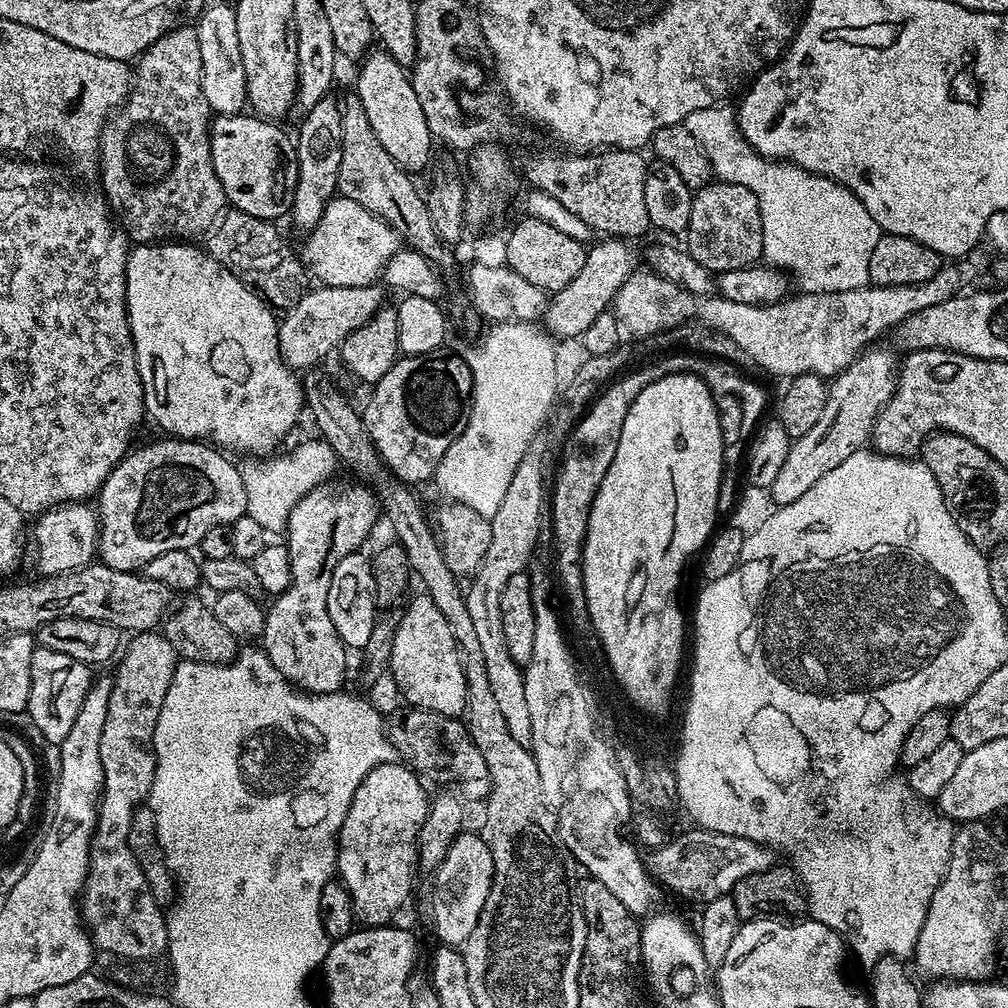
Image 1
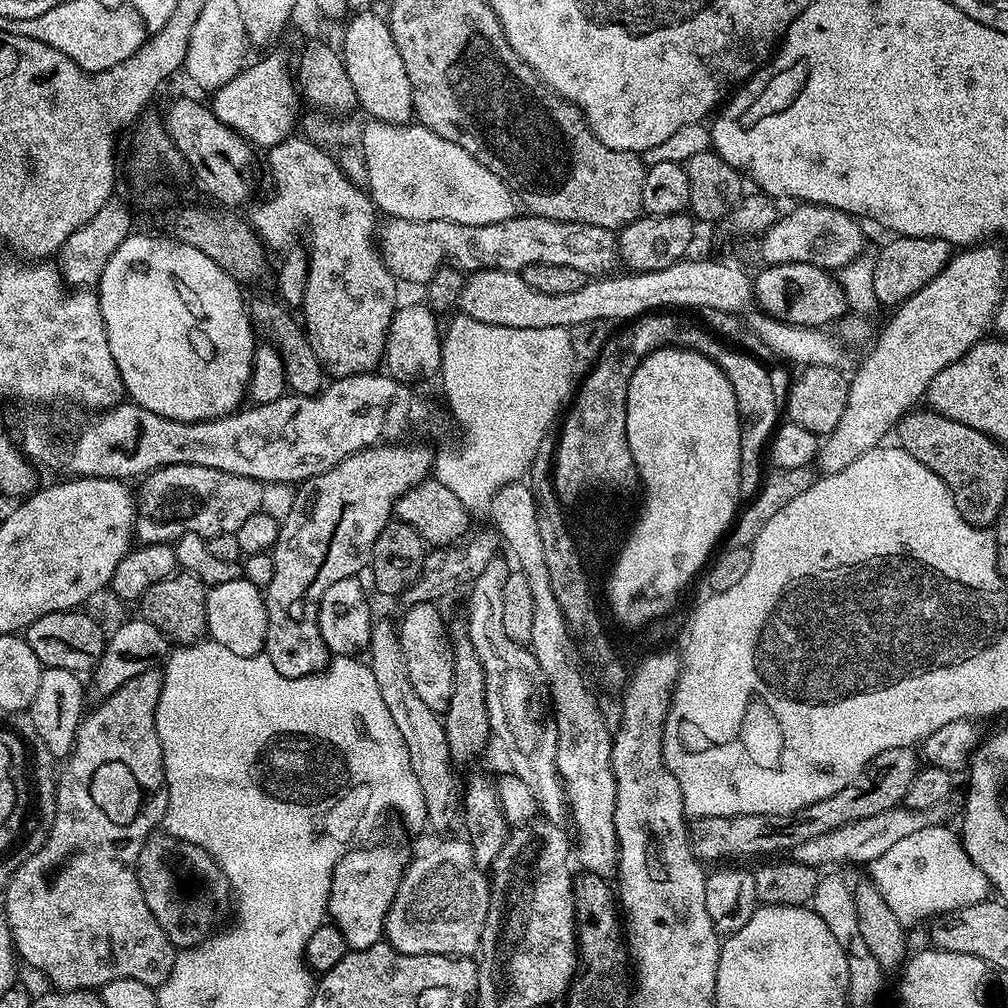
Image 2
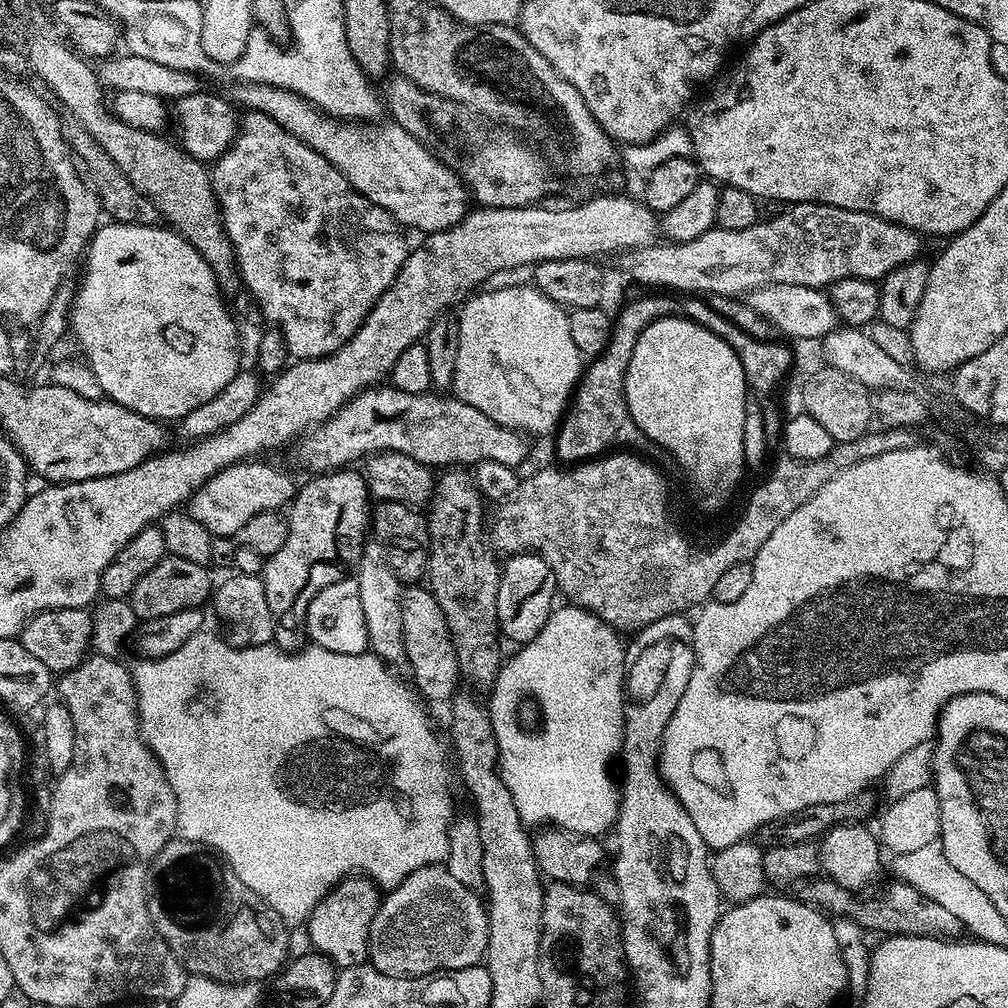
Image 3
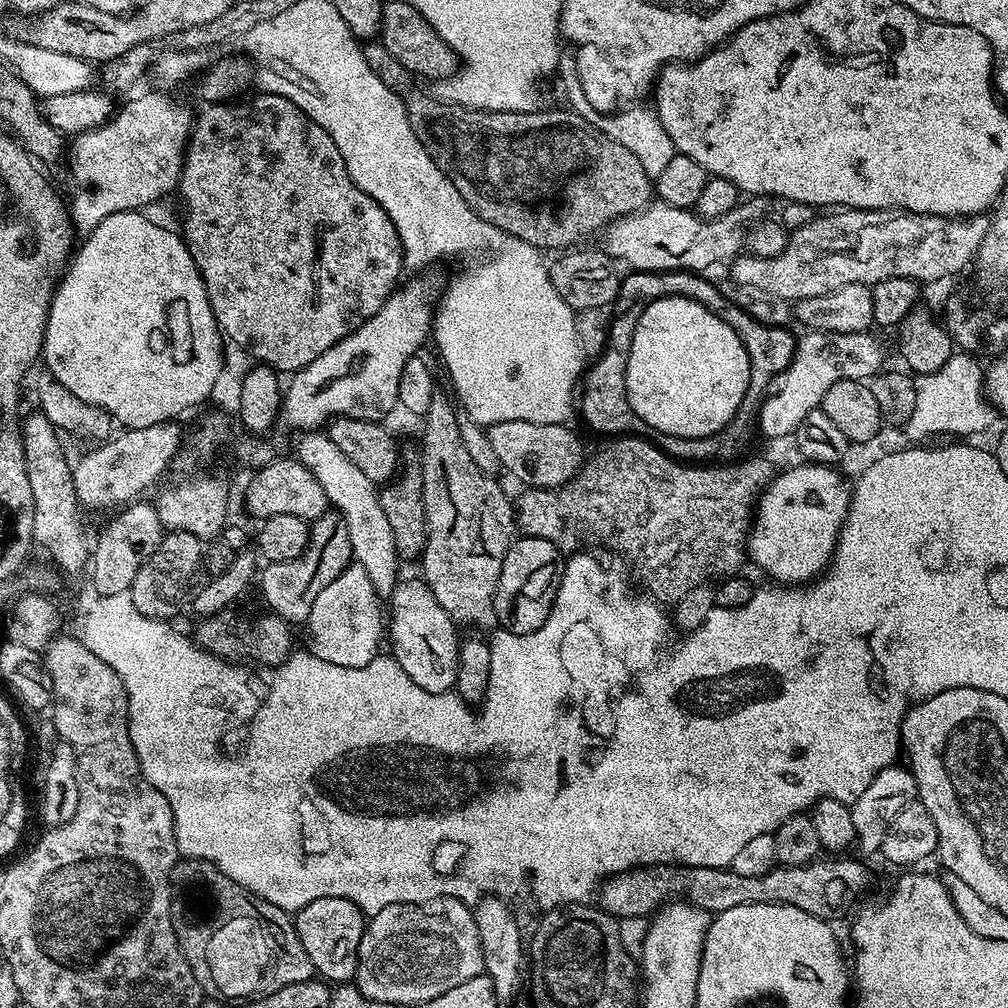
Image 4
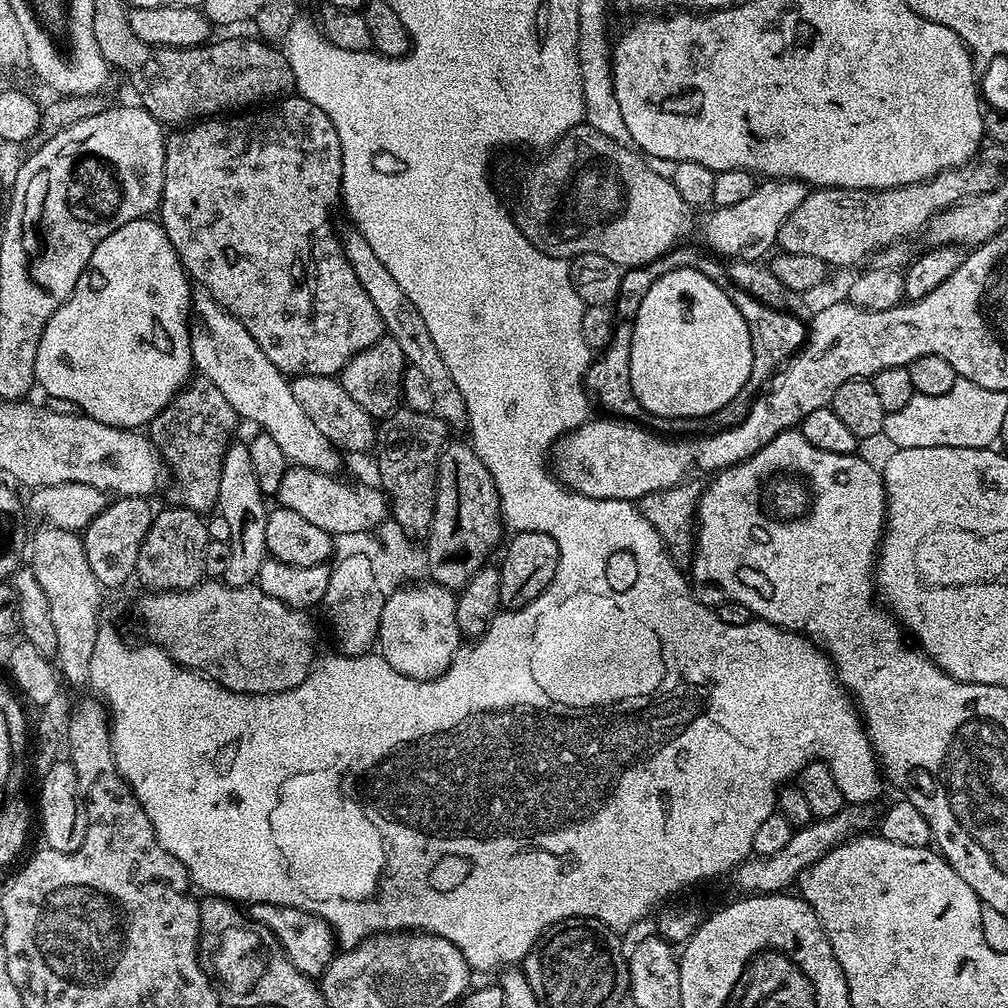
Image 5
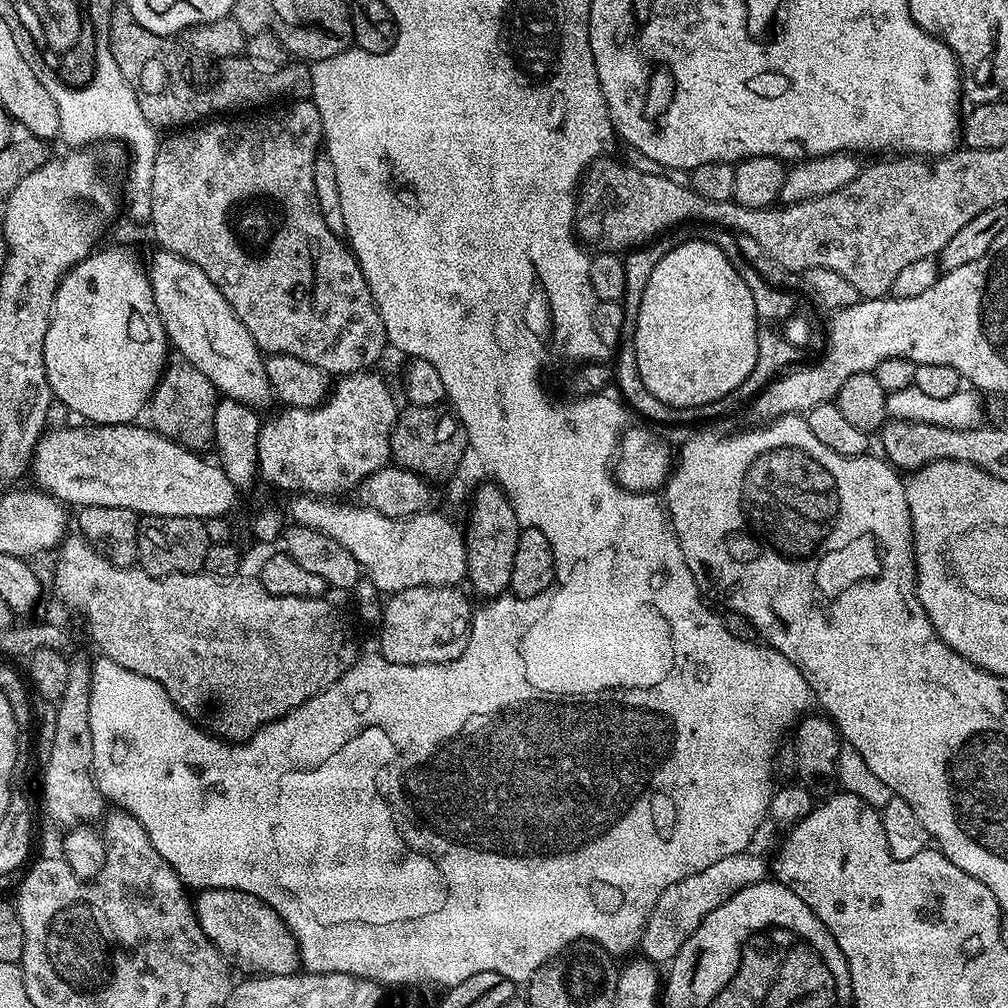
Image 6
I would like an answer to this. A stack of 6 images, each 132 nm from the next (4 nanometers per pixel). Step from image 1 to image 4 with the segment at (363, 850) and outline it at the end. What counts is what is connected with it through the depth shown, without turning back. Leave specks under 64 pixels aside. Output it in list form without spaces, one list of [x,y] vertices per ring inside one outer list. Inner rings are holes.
[[[314,898],[314,902],[302,906],[295,913],[294,923],[302,950],[310,954],[313,969],[325,981],[348,982],[355,977],[358,946],[362,942],[366,923],[366,913],[358,905],[346,898]]]

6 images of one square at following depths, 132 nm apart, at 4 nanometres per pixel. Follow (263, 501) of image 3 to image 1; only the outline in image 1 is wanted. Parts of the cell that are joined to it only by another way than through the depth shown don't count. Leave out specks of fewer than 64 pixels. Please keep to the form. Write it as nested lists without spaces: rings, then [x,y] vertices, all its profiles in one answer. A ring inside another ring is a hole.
[[[160,439],[164,440],[129,451],[104,479],[104,485],[99,490],[98,556],[114,570],[136,572],[143,569],[150,558],[158,558],[158,554],[166,550],[195,549],[202,538],[206,538],[206,530],[230,526],[247,510],[246,490],[243,489],[239,467],[235,463],[232,465],[228,461],[231,459],[221,449],[198,440]]]

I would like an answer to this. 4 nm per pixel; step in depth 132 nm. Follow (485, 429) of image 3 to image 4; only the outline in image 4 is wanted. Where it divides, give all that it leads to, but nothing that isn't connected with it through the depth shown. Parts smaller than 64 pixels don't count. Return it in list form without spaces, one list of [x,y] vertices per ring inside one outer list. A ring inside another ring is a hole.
[[[507,420],[491,425],[487,433],[494,446],[494,454],[498,454],[498,462],[505,473],[508,471],[514,479],[521,480],[521,485],[530,488],[560,488],[579,472],[580,465],[586,459],[583,442],[568,427],[567,423],[539,424],[538,422]]]

